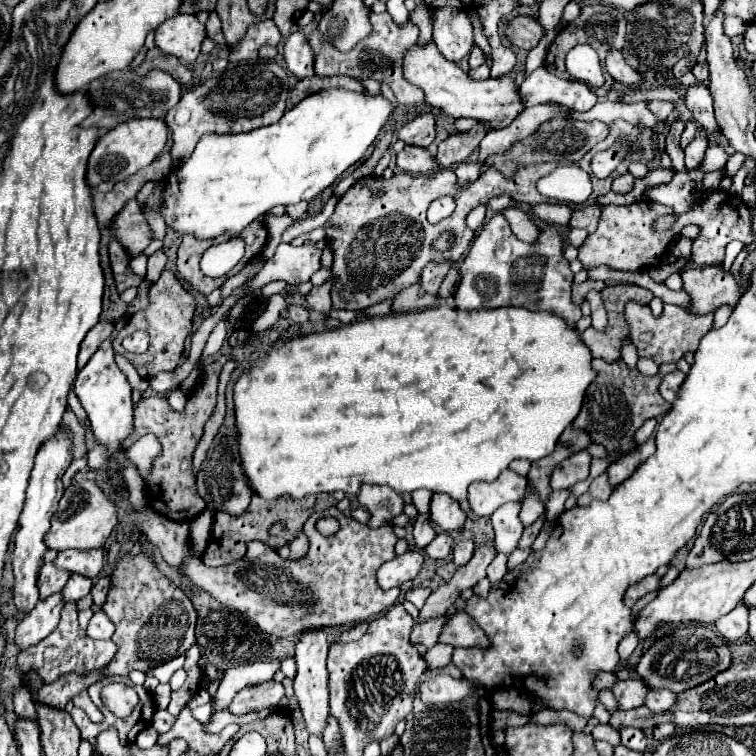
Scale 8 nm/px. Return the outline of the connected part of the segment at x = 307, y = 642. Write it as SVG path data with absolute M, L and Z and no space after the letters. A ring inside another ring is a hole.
M306 631L296 645L296 677L294 677L294 693L298 699L298 709L302 713L302 719L306 723L306 729L310 735L322 737L328 717L330 717L330 707L328 707L328 671L326 671L326 655L328 655L328 639L324 631Z

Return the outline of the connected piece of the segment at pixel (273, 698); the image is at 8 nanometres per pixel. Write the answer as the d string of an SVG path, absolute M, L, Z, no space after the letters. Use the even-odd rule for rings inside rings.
M266 681L260 685L244 687L234 701L228 705L228 711L234 715L246 715L252 711L260 711L272 705L278 705L280 699L284 697L284 687L282 683L276 681Z

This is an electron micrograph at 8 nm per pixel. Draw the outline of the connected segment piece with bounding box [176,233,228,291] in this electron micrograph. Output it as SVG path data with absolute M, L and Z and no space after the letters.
M188 233L188 235L182 235L182 243L180 243L180 247L178 247L176 269L178 269L180 277L182 277L186 283L190 283L190 287L192 287L194 291L212 291L212 289L218 289L218 287L224 283L224 279L228 277L228 275L224 275L224 277L218 277L218 279L210 279L208 275L204 275L204 273L200 271L200 257L202 257L202 253L204 253L212 243L220 243L220 241L224 241L224 239L226 239L226 237L214 237L214 239L208 239L208 241L200 241L198 237L192 237L190 233Z

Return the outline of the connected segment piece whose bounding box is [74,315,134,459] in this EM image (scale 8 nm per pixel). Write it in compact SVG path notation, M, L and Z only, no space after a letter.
M123 315L117 321L108 341L104 341L100 345L100 349L92 355L92 359L86 363L86 367L78 373L78 377L74 381L74 393L88 413L92 431L94 431L96 439L108 447L112 459L118 455L118 451L122 451L124 439L132 433L132 419L134 419L134 409L132 409L132 401L130 401L132 389L130 389L126 375L118 369L118 365L114 361L114 351L112 351L112 341L125 325L125 316Z

